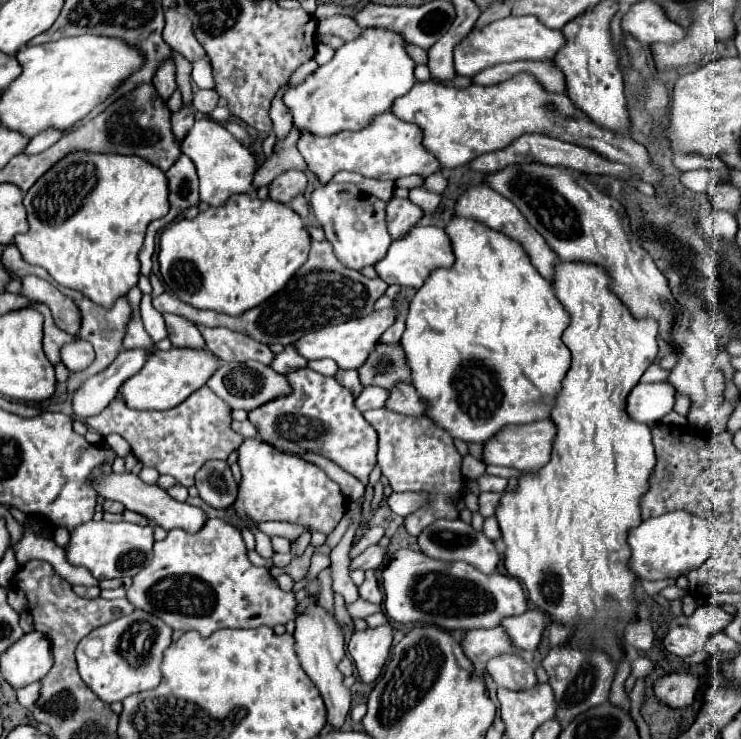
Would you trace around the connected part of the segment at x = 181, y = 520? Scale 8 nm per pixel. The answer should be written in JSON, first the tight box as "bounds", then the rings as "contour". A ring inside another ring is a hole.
{"bounds":[89,466,207,530],"contour":[[[97,466],[97,470],[93,470],[93,474],[89,478],[89,484],[97,492],[97,496],[101,496],[105,500],[117,500],[117,502],[121,502],[125,508],[147,516],[151,522],[157,522],[165,530],[171,530],[173,526],[181,526],[183,530],[199,530],[201,522],[205,522],[205,518],[207,518],[201,508],[185,504],[185,502],[175,502],[173,498],[169,498],[169,494],[163,488],[159,488],[155,484],[153,486],[145,484],[133,472],[123,472],[123,474],[117,474],[113,470],[111,472],[103,472],[103,468]]]}

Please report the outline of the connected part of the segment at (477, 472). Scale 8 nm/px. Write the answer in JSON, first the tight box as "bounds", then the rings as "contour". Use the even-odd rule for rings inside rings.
{"bounds":[461,454,486,480],"contour":[[[467,454],[462,459],[461,472],[462,475],[471,480],[476,480],[481,474],[486,471],[486,464]]]}

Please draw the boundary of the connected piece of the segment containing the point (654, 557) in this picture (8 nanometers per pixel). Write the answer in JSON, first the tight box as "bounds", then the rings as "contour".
{"bounds":[627,510,709,580],"contour":[[[685,510],[667,512],[631,528],[627,542],[631,546],[631,568],[641,580],[679,578],[699,568],[709,558],[709,520]]]}

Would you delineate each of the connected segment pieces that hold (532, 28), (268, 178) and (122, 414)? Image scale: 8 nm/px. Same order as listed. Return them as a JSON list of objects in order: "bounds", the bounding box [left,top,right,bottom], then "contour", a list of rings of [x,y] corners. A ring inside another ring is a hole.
[{"bounds":[455,16,565,76],"contour":[[[507,16],[483,26],[481,30],[473,30],[455,48],[455,72],[461,76],[473,76],[495,64],[509,64],[517,60],[553,60],[561,46],[565,46],[563,32],[547,28],[537,16]]]},{"bounds":[257,126,307,186],"contour":[[[293,126],[283,140],[277,140],[275,142],[275,148],[273,148],[271,158],[263,162],[261,170],[257,170],[257,186],[271,184],[279,174],[283,174],[287,170],[301,170],[301,172],[307,170],[305,160],[301,158],[299,150],[295,148],[297,136],[299,136],[299,132]]]},{"bounds":[85,386,243,488],"contour":[[[207,386],[193,392],[193,396],[183,400],[179,406],[161,412],[133,410],[125,404],[121,394],[117,394],[103,412],[85,418],[85,424],[101,436],[111,432],[121,434],[145,466],[159,470],[159,474],[175,476],[185,488],[195,484],[195,474],[207,460],[227,460],[227,456],[243,442],[241,436],[229,430],[229,406],[225,406],[225,402],[221,402],[221,398],[217,398]]]}]

